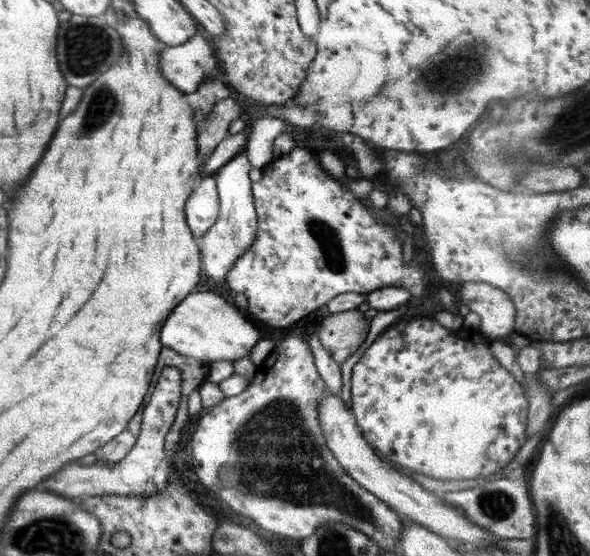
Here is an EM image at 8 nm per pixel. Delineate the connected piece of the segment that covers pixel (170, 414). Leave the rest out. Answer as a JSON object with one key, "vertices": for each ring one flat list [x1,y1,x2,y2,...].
{"vertices":[[166,366,154,387,154,392,147,397,142,408,141,430,139,439,130,449,126,457,116,464,100,465,95,463,92,467,70,464,49,475,40,483,38,489,44,489,74,499,88,496,139,496,146,494,153,496,159,494,169,482,172,471,178,472,174,462,166,458,166,435,176,423,180,408,180,391,182,376,178,368]]}

